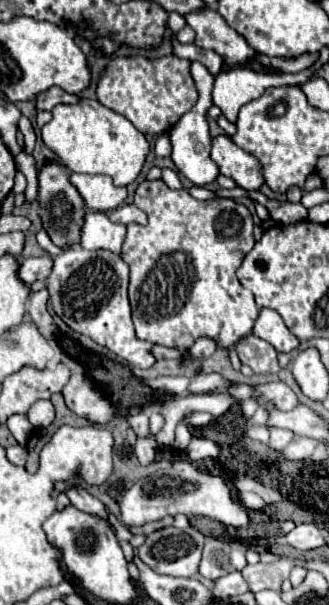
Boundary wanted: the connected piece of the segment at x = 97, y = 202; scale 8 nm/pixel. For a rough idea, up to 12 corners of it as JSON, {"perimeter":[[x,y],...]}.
{"perimeter":[[72,174],[86,208],[108,212],[124,204],[126,188],[102,174]]}

